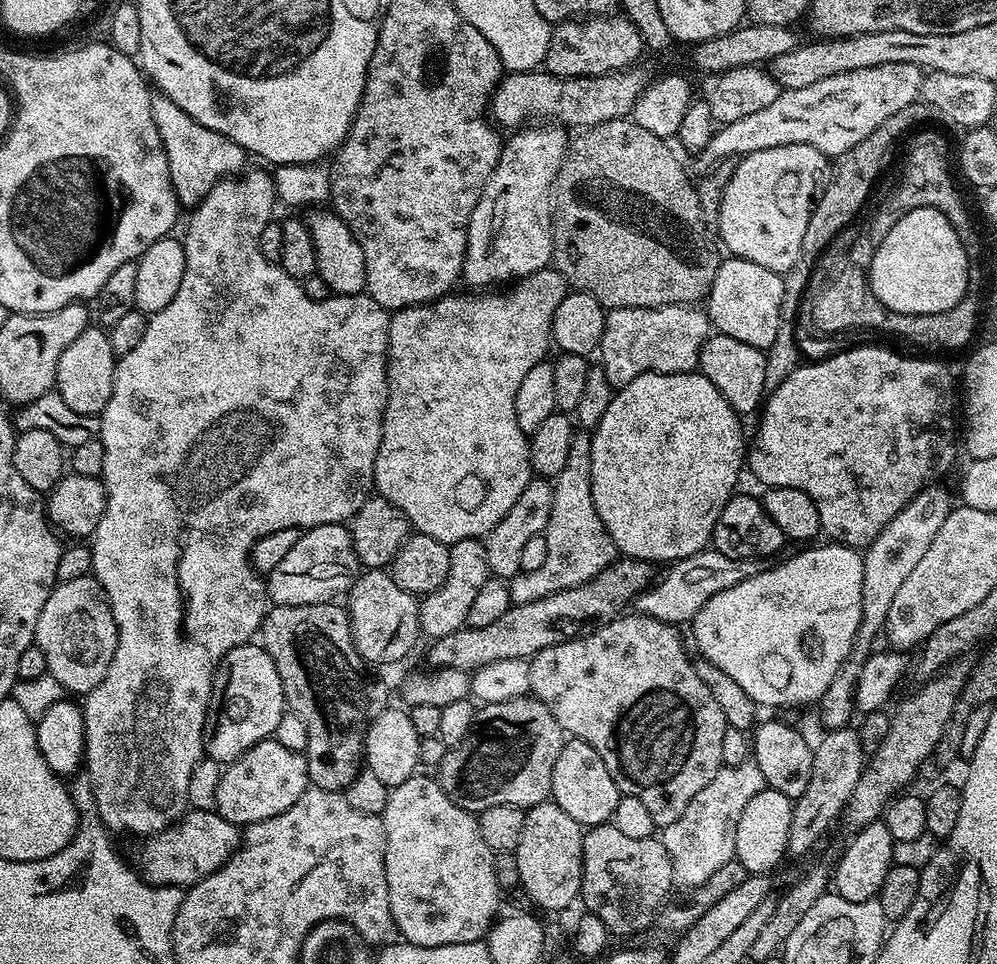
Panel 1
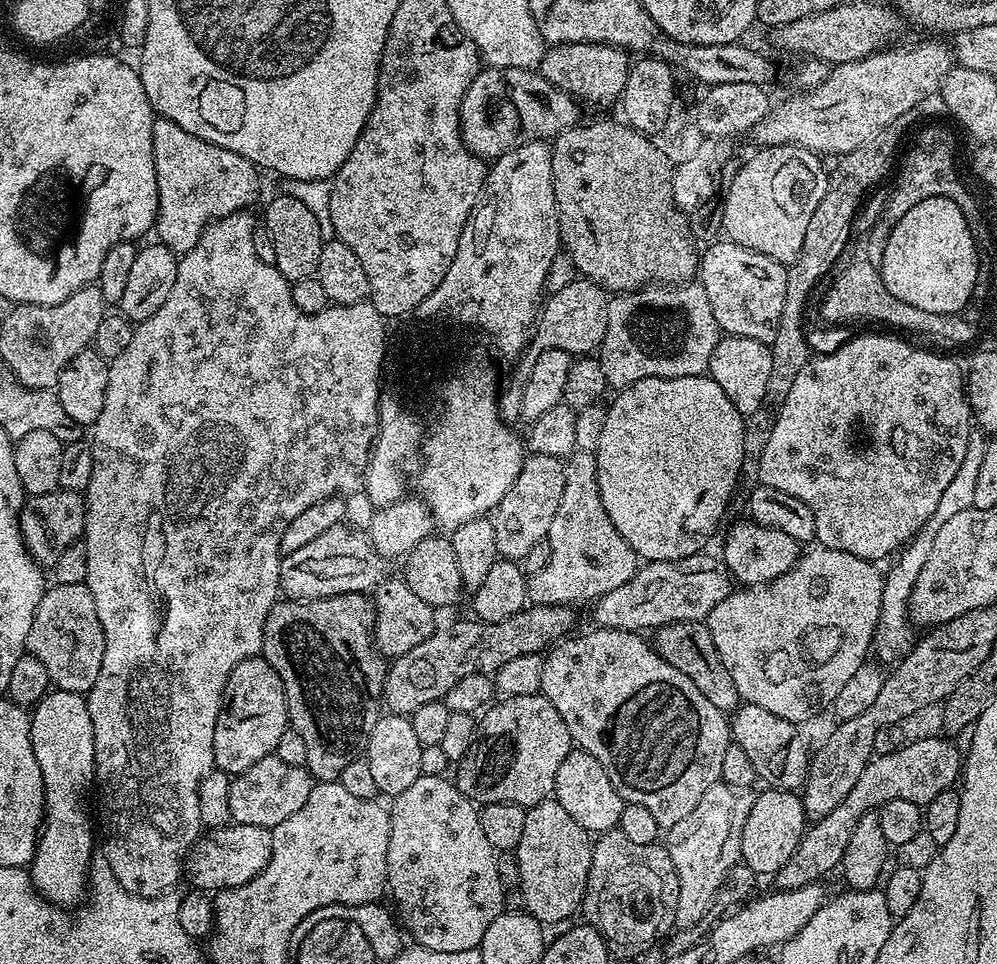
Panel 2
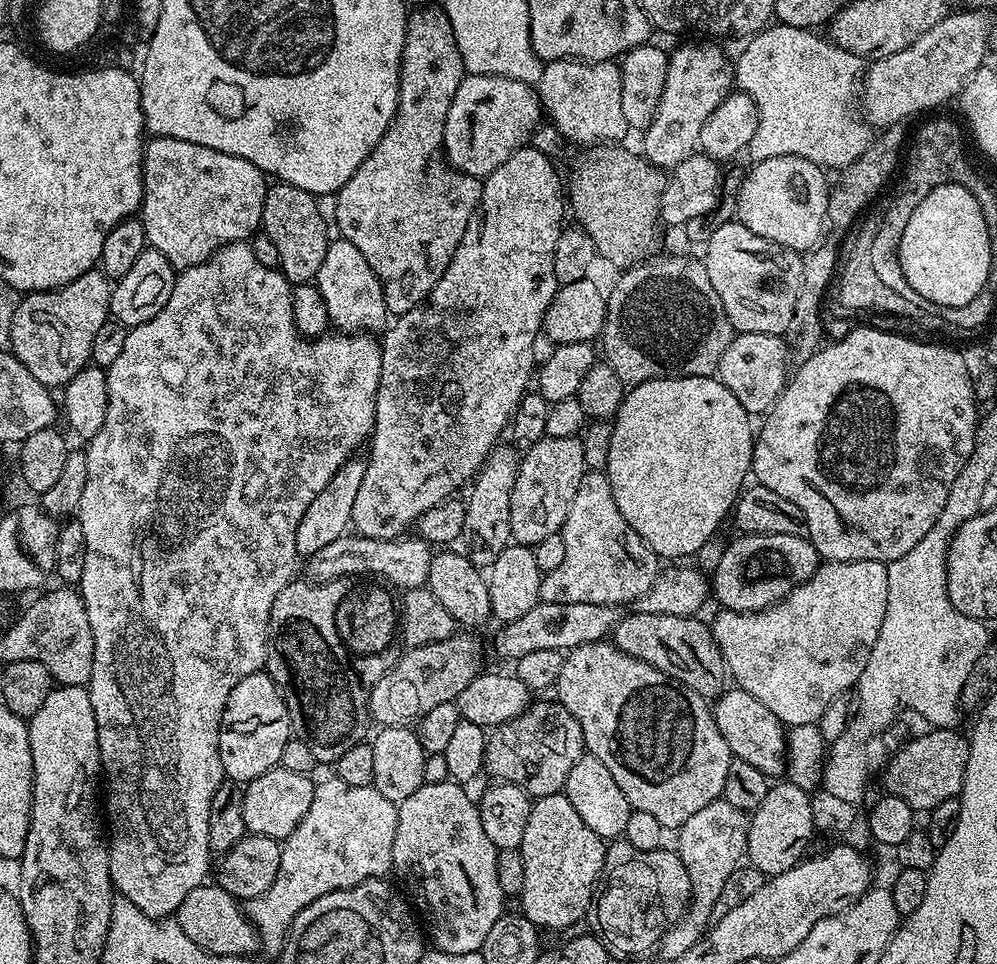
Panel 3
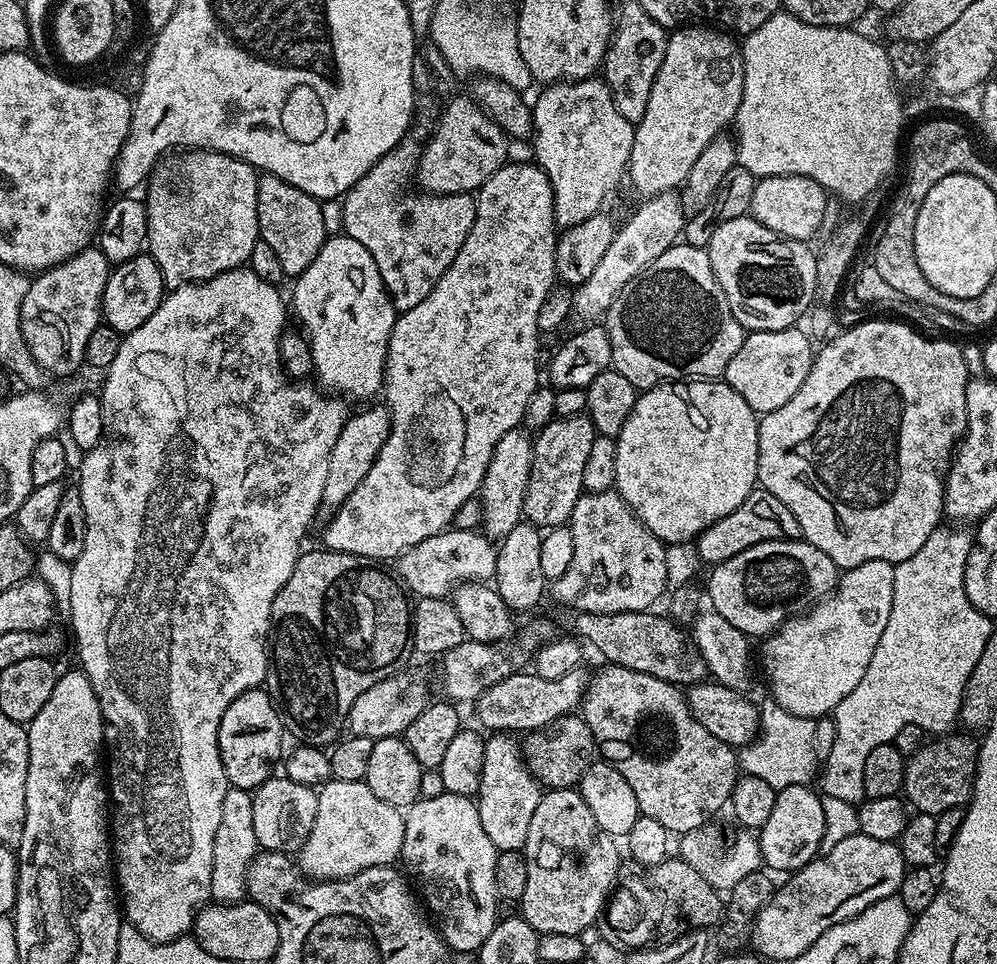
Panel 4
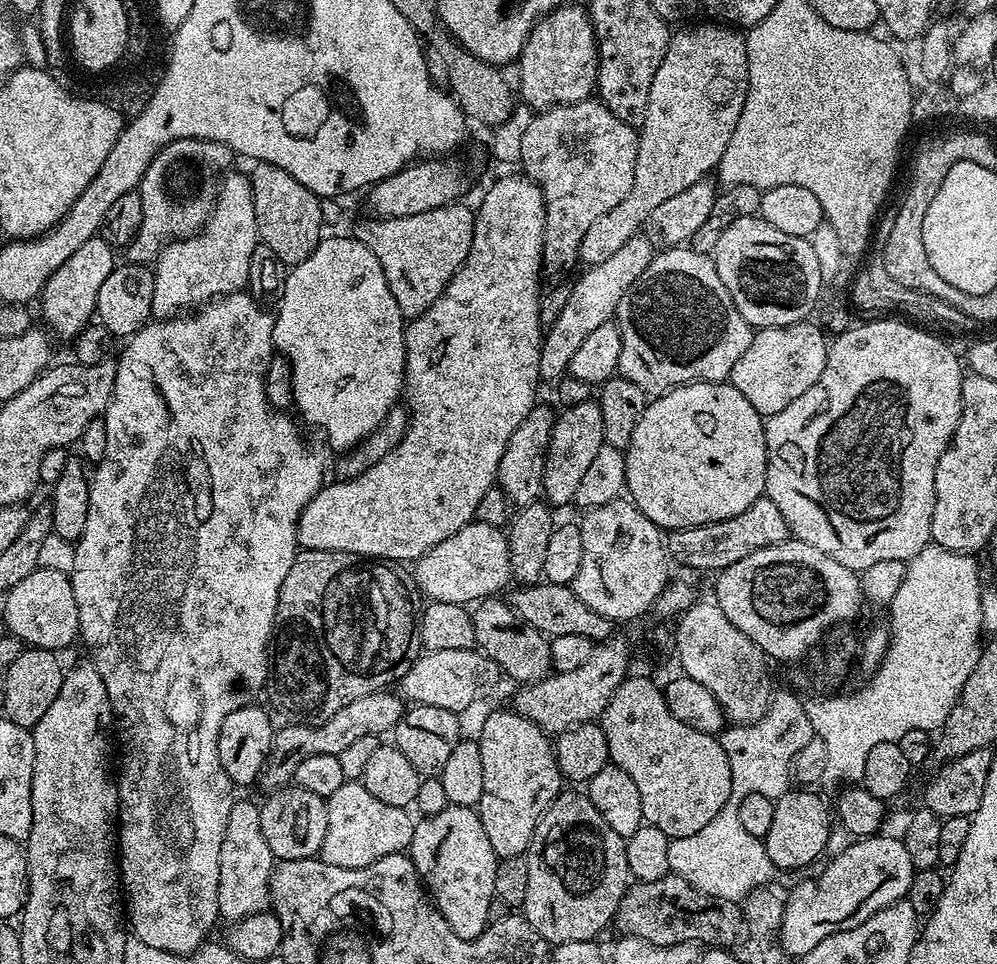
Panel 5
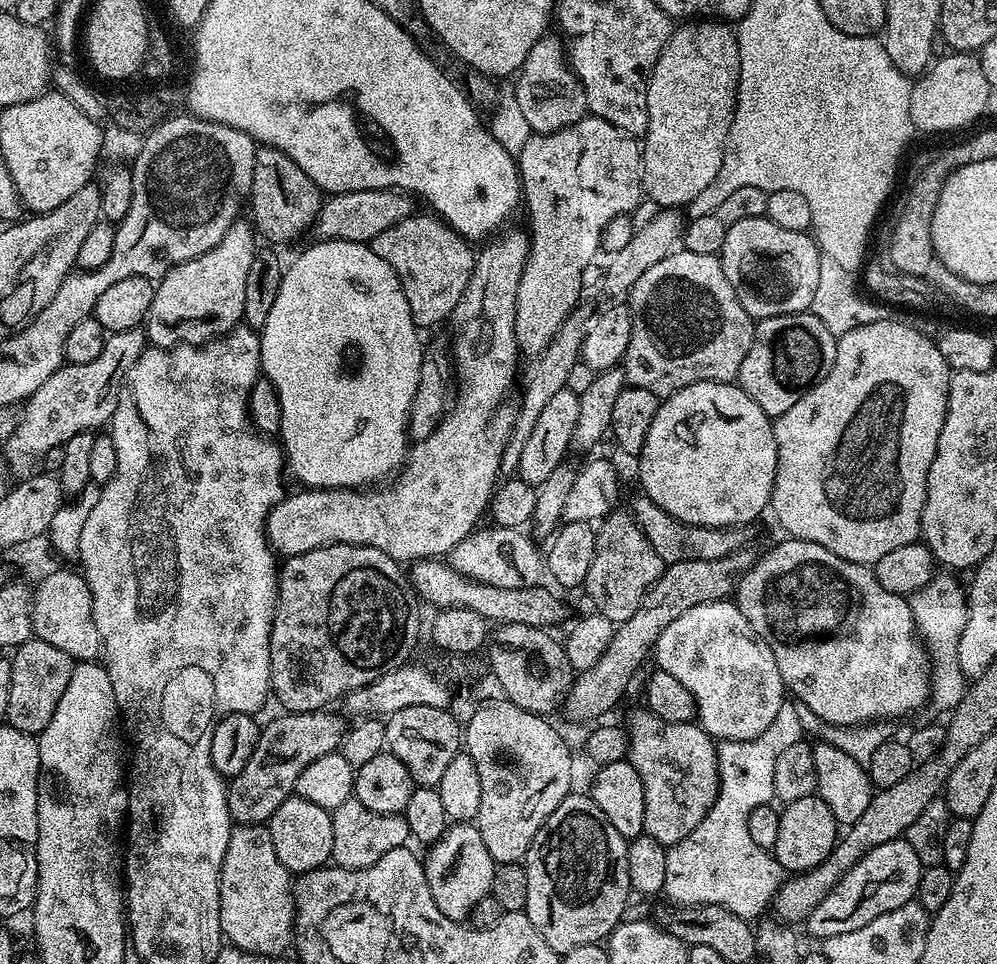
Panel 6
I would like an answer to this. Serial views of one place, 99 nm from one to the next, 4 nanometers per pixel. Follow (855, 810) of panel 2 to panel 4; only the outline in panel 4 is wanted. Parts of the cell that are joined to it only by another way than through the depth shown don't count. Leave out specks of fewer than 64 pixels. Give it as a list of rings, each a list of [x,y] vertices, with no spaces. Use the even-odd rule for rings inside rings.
[[[944,734],[933,742],[925,742],[904,765],[903,795],[916,812],[931,816],[951,808],[964,808],[972,799],[972,787],[976,781],[976,759],[980,753],[979,743],[968,736]]]

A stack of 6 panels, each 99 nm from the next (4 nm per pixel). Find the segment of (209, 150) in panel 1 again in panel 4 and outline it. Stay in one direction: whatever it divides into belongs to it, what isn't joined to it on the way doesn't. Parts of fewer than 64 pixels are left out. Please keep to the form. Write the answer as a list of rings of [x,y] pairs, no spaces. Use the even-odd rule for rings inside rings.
[[[188,150],[183,154],[169,155],[153,171],[146,184],[146,252],[154,258],[158,270],[162,270],[165,289],[180,288],[183,284],[198,284],[202,280],[247,265],[254,246],[261,239],[258,226],[259,181],[257,169],[244,160],[207,150]]]

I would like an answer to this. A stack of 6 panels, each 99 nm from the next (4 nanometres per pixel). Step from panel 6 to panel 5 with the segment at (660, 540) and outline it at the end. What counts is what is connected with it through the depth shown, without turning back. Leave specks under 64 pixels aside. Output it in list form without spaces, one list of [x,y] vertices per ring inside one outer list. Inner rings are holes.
[[[766,498],[755,500],[742,514],[734,518],[722,518],[718,522],[703,524],[701,528],[678,528],[666,536],[666,552],[673,561],[684,568],[697,568],[700,572],[719,573],[726,566],[754,554],[754,550],[766,550],[766,546],[778,546],[789,539],[786,518],[778,511],[778,506]],[[676,559],[676,560],[675,560]]]

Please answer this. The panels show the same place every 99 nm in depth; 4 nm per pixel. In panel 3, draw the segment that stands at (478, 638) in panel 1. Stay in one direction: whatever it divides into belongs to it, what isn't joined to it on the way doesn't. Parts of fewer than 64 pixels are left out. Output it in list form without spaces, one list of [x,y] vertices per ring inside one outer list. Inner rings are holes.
[[[454,634],[442,642],[430,642],[426,646],[408,648],[397,659],[395,666],[372,688],[368,699],[368,711],[373,721],[380,726],[412,726],[434,706],[455,702],[470,686],[474,677],[482,671],[480,665],[480,644],[475,635]]]

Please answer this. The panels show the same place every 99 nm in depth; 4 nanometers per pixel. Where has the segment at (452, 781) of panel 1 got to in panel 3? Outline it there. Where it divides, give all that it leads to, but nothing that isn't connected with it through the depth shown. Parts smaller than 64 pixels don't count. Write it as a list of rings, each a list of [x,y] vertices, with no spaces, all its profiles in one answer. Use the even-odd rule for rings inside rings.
[[[559,702],[551,703],[529,703],[528,709],[518,718],[508,720],[497,728],[491,729],[484,755],[484,772],[492,775],[493,781],[518,786],[533,798],[549,796],[563,789],[566,778],[570,774],[570,766],[574,766],[574,762],[578,762],[578,758],[585,755],[586,749],[582,738],[582,726],[578,726],[574,714],[570,714],[570,710],[563,708]]]

